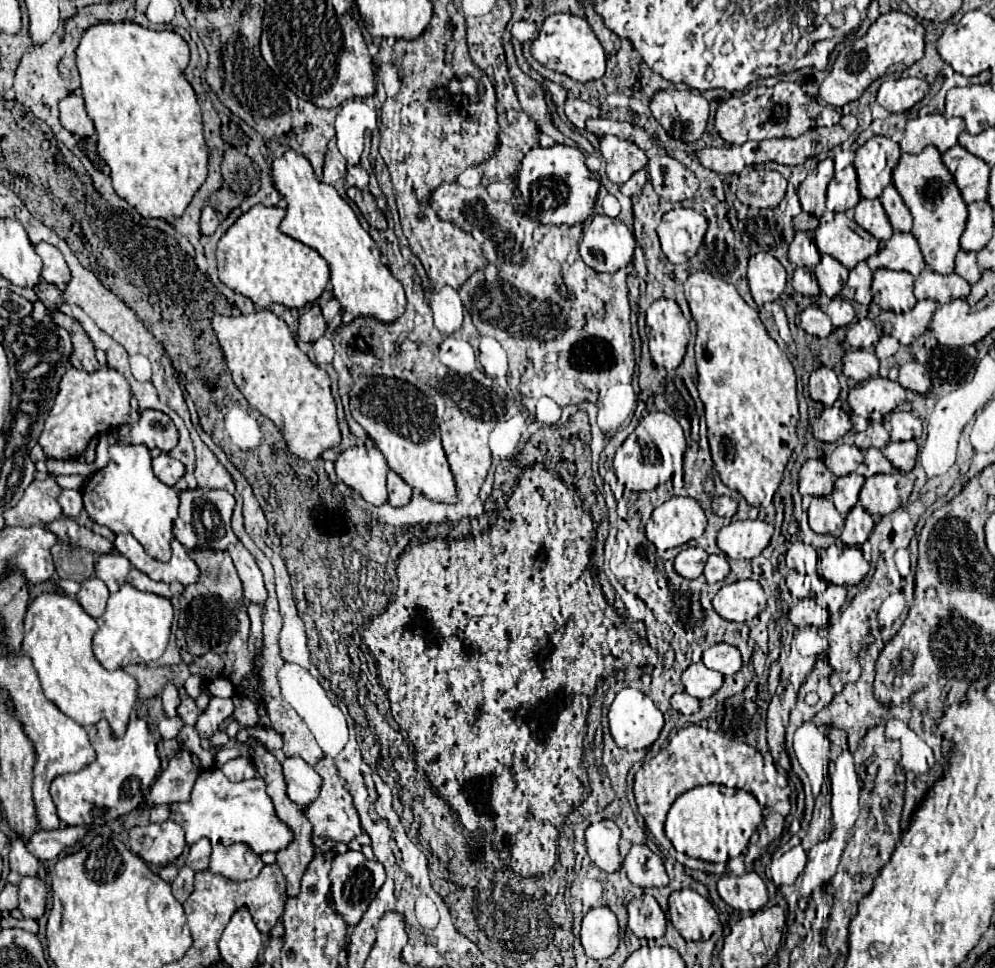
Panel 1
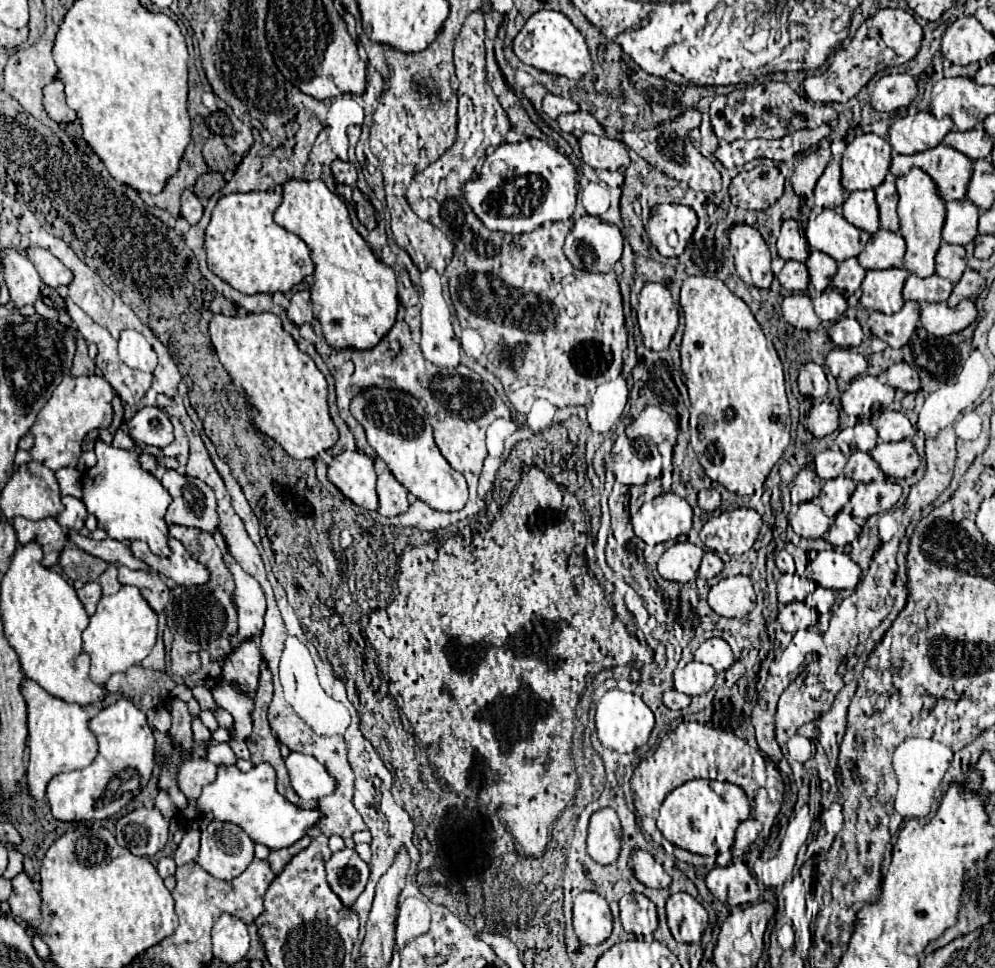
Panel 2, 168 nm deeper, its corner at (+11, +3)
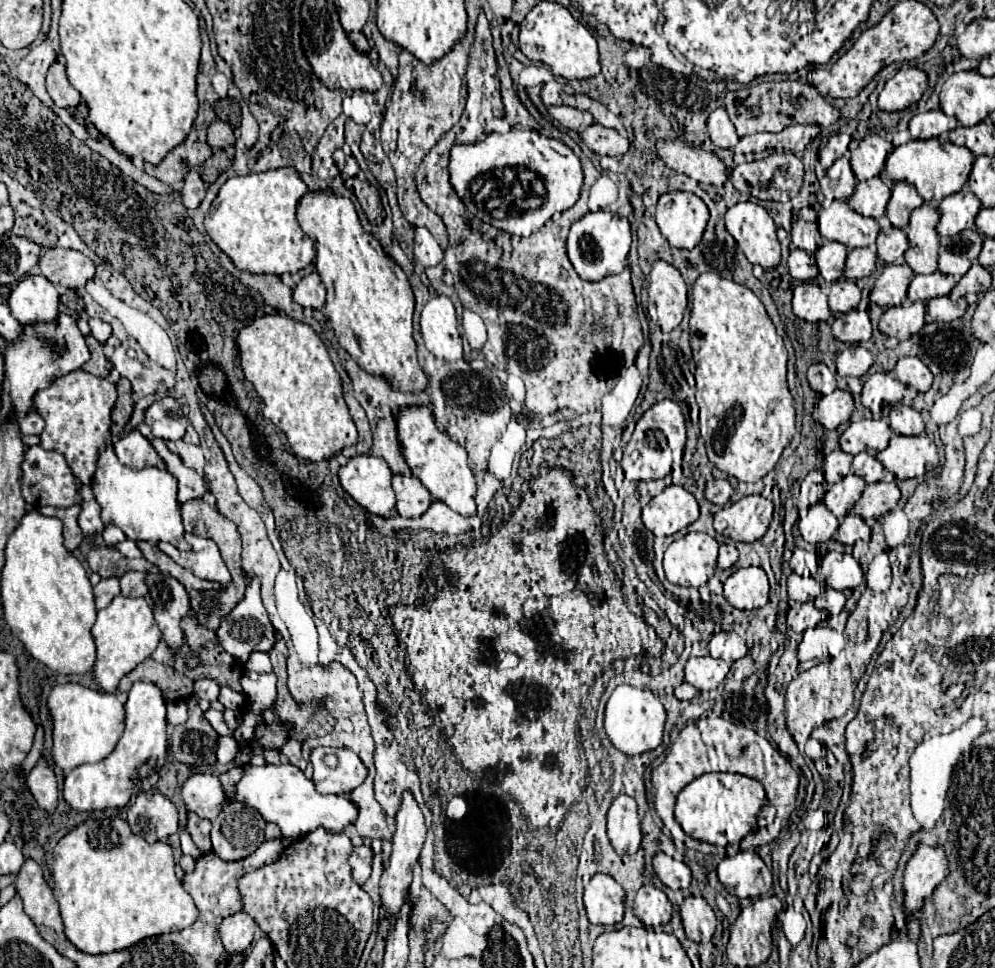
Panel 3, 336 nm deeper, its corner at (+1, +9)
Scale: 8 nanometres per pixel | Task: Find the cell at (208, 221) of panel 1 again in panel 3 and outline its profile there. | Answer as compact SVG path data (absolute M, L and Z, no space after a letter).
M190 170L184 178L184 186L182 186L182 192L180 192L180 200L186 208L198 208L200 202L204 200L204 194L206 194L206 186L200 178L200 174L196 170Z

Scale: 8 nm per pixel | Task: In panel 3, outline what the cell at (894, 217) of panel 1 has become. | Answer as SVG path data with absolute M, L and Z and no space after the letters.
M896 182L892 188L892 198L886 206L886 216L890 218L894 228L904 230L908 226L912 210L922 206L922 202L924 200L920 198L920 194L916 192L914 186L910 186L906 182Z

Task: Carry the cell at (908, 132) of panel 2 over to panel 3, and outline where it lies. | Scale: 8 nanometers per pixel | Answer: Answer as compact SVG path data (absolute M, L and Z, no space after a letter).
M928 110L924 114L916 114L910 120L910 134L916 140L938 138L944 132L950 132L956 126L956 120L946 116L942 110Z

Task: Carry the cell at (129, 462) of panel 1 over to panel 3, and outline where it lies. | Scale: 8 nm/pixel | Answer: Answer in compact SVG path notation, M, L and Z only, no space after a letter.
M106 448L98 454L96 474L90 486L96 502L102 508L100 516L106 526L108 524L118 526L130 540L170 542L178 550L190 548L190 544L184 540L180 506L176 500L178 482L168 470L158 470L158 468L144 468L138 472L130 470L118 462L114 448Z

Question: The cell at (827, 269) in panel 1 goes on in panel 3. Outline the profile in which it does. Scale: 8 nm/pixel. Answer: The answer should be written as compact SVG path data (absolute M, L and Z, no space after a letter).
M824 242L818 252L816 252L816 264L818 270L822 274L822 278L830 284L836 282L842 272L844 272L844 264L846 264L846 246L838 244L838 242Z

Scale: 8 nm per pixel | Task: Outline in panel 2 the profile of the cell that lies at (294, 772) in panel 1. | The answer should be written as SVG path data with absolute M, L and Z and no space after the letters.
M290 752L284 764L290 774L290 784L294 792L304 802L310 802L310 800L314 802L326 794L332 794L334 790L332 776L324 770L320 762L316 762L316 758L298 754L298 752Z

